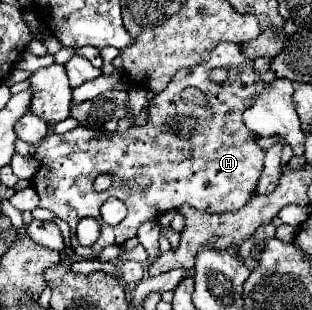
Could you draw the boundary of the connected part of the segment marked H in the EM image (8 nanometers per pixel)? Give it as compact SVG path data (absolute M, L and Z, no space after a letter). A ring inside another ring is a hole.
M221 43L207 63L181 69L171 83L155 95L149 105L149 121L145 127L129 127L125 133L77 127L63 135L47 135L35 151L41 167L31 179L31 185L41 199L39 207L53 211L69 223L73 251L85 259L97 259L101 249L107 245L123 245L127 239L137 235L141 223L157 219L165 211L177 209L185 203L207 213L239 211L255 195L257 177L261 175L261 147L257 145L257 135L245 127L241 115L245 107L253 103L253 95L259 95L265 87L269 87L269 83L265 83L253 69L253 59L245 57L239 45ZM215 67L237 69L239 75L233 83L215 83L209 79L209 71ZM187 87L199 89L207 97L207 107L193 105L199 107L197 117L203 127L199 127L191 139L181 139L167 129L167 119L181 115L187 107L181 97ZM103 173L113 175L113 185L107 191L97 193L93 189L93 181ZM141 175L153 179L153 185L147 191L131 193L121 187L123 181ZM109 197L117 197L127 205L129 213L119 225L107 225L101 219L99 209ZM83 217L93 217L101 225L101 235L91 247L81 247L75 235L75 227Z

